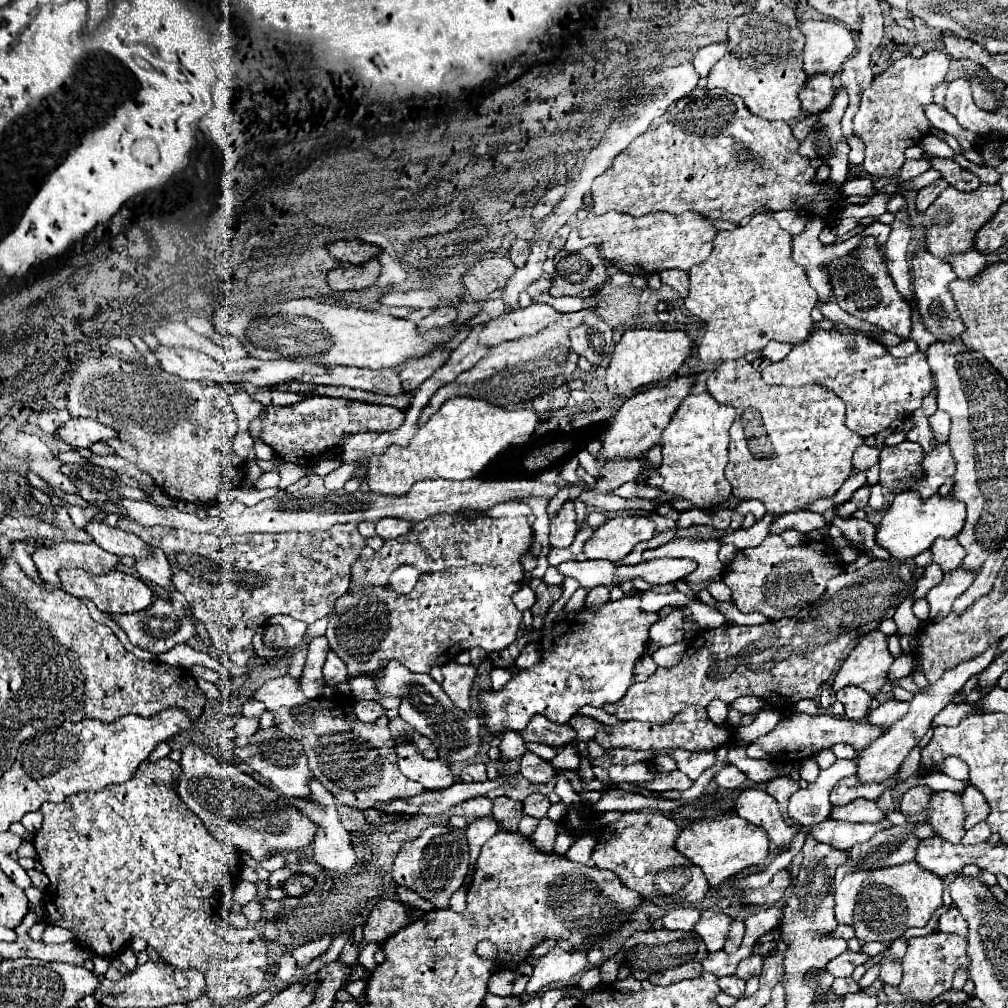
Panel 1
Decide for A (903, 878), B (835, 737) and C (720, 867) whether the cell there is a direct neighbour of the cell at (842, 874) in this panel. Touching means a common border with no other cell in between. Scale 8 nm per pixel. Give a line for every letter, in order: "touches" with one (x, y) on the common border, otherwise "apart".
A: touches (864, 880)
B: apart
C: apart

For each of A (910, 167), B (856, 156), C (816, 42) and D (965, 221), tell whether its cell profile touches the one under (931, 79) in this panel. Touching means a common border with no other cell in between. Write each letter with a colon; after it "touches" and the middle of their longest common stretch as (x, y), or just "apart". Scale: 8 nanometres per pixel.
A: touches (900, 167)
B: touches (864, 146)
C: apart
D: apart

